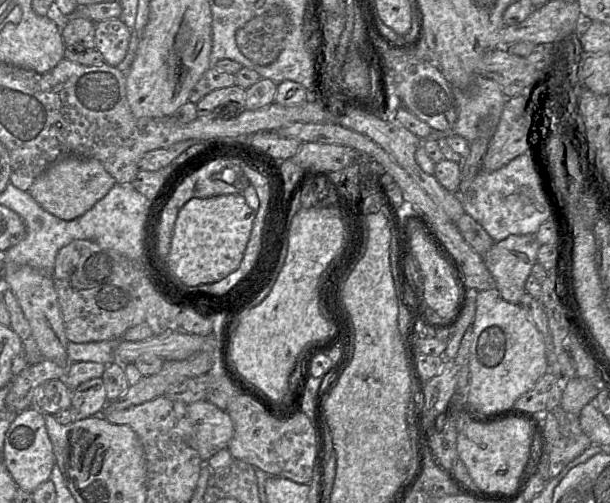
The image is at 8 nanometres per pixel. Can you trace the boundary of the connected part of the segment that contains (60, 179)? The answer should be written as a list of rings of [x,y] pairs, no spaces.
[[[66,157],[53,163],[37,177],[28,193],[45,211],[59,219],[70,221],[90,210],[116,184],[98,160]]]

